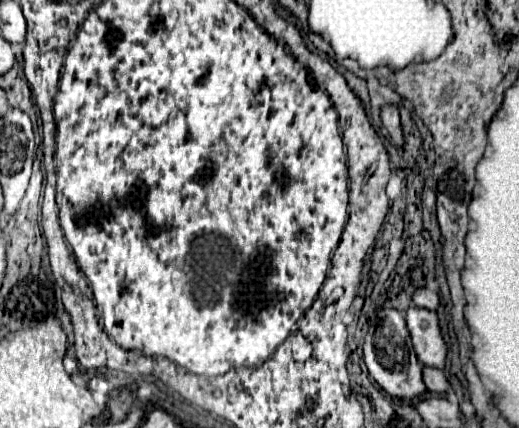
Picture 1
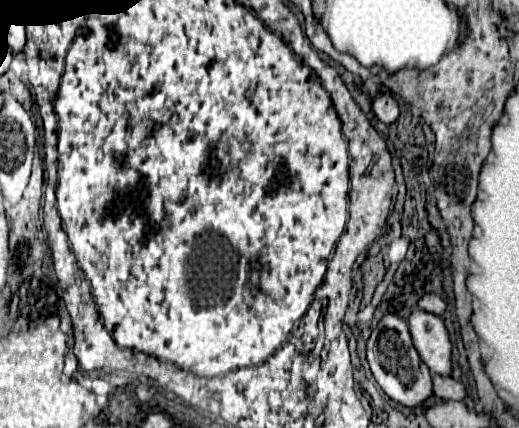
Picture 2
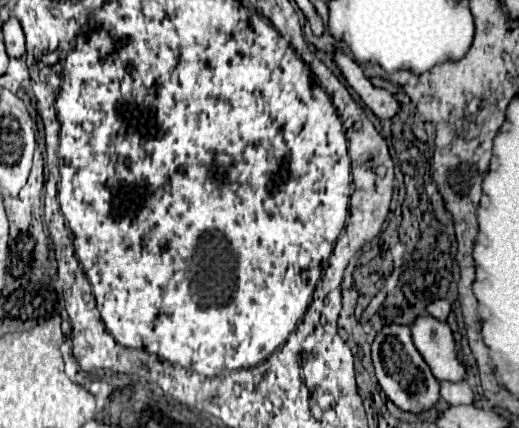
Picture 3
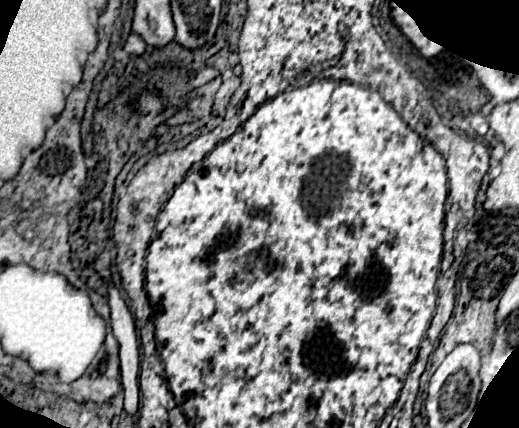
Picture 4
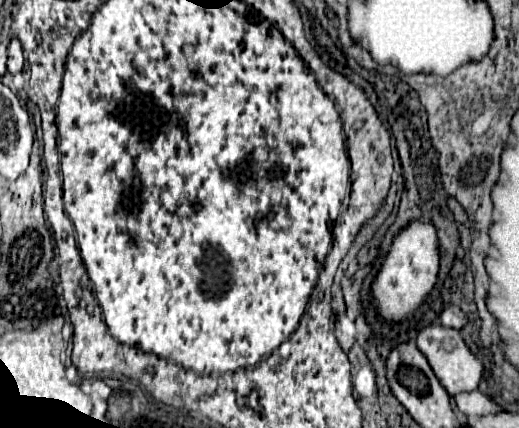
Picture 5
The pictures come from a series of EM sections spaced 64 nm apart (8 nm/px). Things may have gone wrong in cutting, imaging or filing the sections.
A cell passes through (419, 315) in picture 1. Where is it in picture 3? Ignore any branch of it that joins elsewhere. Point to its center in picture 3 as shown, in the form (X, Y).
(434, 340)

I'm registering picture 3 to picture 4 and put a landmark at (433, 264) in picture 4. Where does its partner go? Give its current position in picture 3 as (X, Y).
(81, 243)

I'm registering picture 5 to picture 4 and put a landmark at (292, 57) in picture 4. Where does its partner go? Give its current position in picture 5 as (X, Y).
(297, 370)

